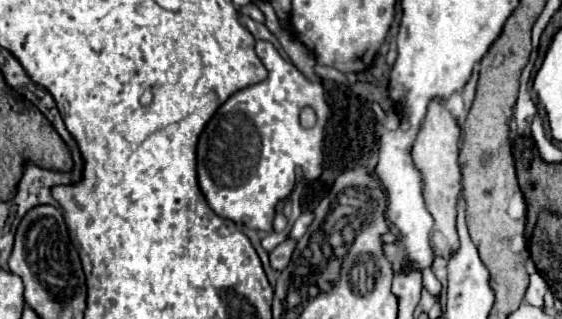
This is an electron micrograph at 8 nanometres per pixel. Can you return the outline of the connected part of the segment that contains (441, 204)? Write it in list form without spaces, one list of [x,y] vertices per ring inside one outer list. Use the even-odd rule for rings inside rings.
[[[431,104],[427,116],[423,120],[423,128],[419,128],[419,136],[413,148],[413,160],[417,168],[423,172],[425,184],[425,200],[427,210],[435,218],[435,226],[431,230],[431,246],[433,252],[445,260],[449,260],[459,250],[457,236],[457,200],[461,194],[461,168],[459,168],[459,124],[451,118],[445,104]]]

